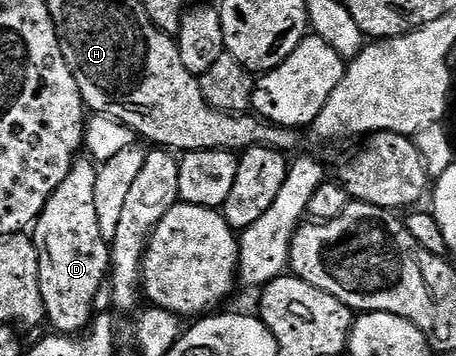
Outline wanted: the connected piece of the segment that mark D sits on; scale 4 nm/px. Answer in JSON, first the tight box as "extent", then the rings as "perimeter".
{"extent":[33,157,111,336],"perimeter":[[[90,157],[75,159],[73,168],[61,188],[49,196],[39,219],[33,223],[33,241],[39,253],[39,283],[46,321],[56,335],[79,336],[92,325],[96,317],[95,301],[99,289],[104,289],[111,269],[111,248],[101,238],[97,222],[94,188],[98,176],[96,163]]]}

